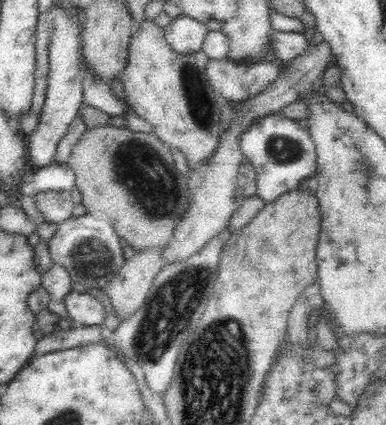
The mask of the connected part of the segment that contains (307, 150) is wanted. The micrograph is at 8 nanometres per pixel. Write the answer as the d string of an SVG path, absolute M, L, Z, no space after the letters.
M280 109L270 116L264 116L240 134L240 151L256 171L257 195L267 203L274 202L285 192L298 189L302 180L309 178L313 183L315 181L317 152L307 119L286 118Z

